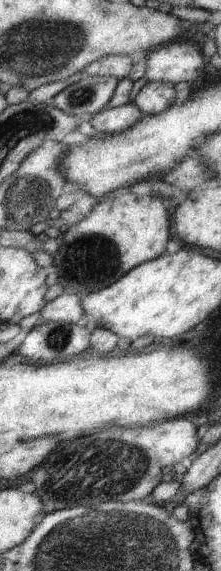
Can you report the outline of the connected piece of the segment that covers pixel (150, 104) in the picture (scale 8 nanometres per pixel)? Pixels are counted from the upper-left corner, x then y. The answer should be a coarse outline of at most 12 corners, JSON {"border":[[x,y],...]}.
{"border":[[148,82],[133,104],[144,115],[175,103],[173,83]]}

